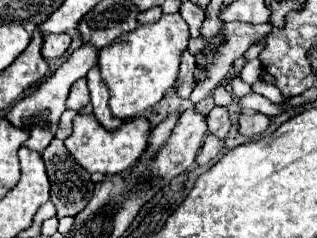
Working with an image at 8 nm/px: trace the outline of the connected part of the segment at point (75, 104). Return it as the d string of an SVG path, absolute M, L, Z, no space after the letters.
M81 78L73 84L69 98L67 98L67 108L79 112L81 108L85 108L89 104L89 90L87 90L87 80Z

